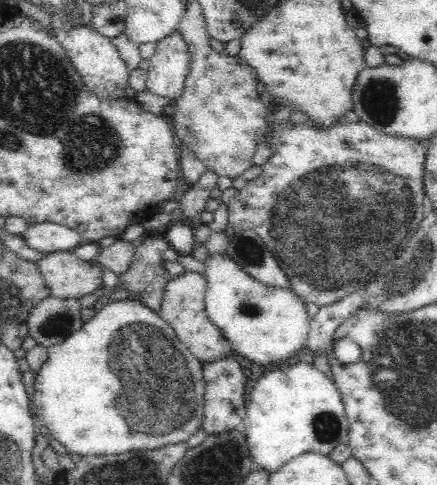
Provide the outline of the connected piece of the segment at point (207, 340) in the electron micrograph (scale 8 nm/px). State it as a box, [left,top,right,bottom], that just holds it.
[160,272,233,365]

